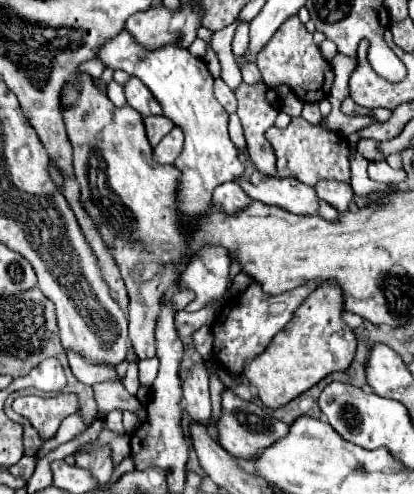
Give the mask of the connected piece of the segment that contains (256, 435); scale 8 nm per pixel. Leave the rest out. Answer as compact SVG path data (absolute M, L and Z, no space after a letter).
M223 389L221 393L221 417L217 419L217 441L219 445L229 451L231 455L239 457L239 459L253 459L253 455L257 455L257 451L263 451L265 447L269 447L269 443L273 443L273 439L279 439L281 435L285 435L287 425L279 419L271 419L259 405L243 401L239 395L235 395L231 389Z

